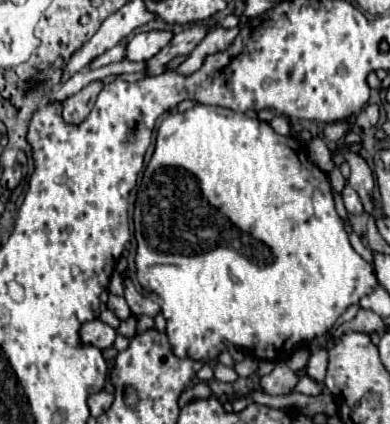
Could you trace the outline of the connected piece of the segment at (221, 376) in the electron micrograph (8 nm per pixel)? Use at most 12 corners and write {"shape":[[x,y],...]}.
{"shape":[[221,363],[215,365],[215,379],[231,383],[237,373]]}

